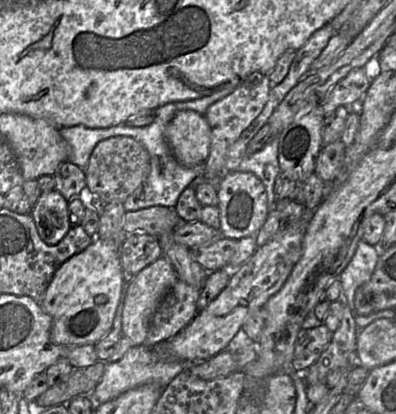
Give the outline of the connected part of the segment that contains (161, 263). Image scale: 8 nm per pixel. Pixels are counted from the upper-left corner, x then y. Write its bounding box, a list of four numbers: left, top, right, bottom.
[122,256,178,346]

